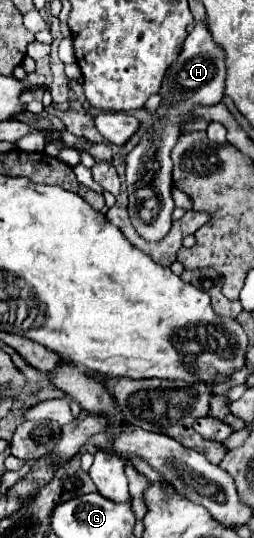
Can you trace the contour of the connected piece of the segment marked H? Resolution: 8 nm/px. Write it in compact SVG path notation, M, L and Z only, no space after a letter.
M196 24L194 30L184 40L182 52L172 62L172 66L166 70L160 96L162 102L152 114L152 118L158 124L152 124L152 128L142 134L136 148L132 148L124 162L126 162L126 188L130 198L130 220L136 228L136 232L148 240L156 242L162 240L170 226L172 226L172 160L170 152L176 144L176 138L180 138L182 128L194 120L194 108L196 106L214 106L224 96L224 78L226 78L226 64L224 64L224 50L212 40L206 24Z

